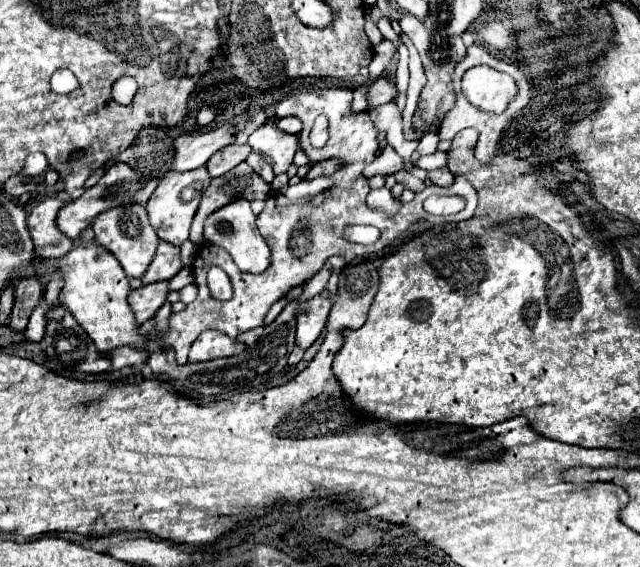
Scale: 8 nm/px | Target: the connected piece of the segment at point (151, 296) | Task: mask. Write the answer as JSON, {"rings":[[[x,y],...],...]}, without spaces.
{"rings":[[[168,281],[142,285],[140,289],[130,291],[128,299],[136,315],[136,325],[142,325],[144,321],[152,319],[154,313],[160,309],[160,305],[166,301],[166,295],[168,295]]]}

